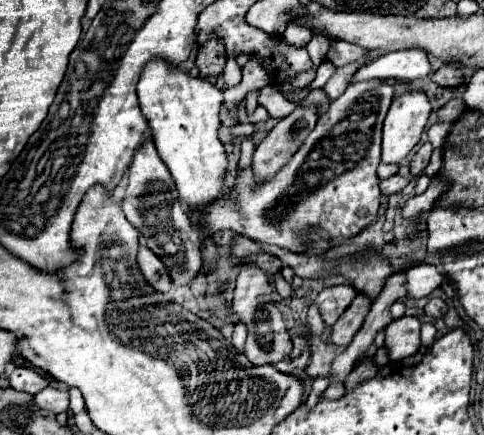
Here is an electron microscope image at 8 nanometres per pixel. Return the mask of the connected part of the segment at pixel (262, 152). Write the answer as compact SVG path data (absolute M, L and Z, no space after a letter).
M296 106L292 114L282 118L258 144L254 152L252 160L254 176L260 180L274 176L300 148L310 130L314 130L316 120L318 106Z

